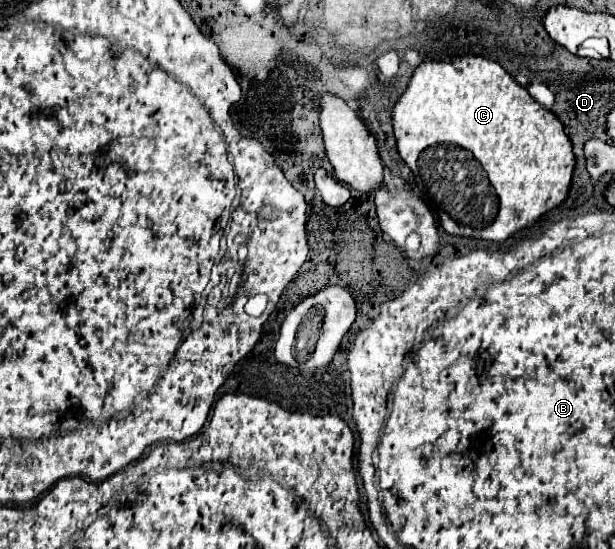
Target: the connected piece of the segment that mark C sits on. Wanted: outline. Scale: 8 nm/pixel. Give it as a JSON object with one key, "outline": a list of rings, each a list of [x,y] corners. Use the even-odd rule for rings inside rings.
{"outline":[[[467,55],[455,59],[455,63],[425,59],[413,71],[407,91],[393,109],[393,129],[399,155],[413,169],[419,189],[423,189],[425,183],[433,205],[441,209],[438,212],[440,225],[449,235],[503,243],[513,233],[535,225],[545,213],[569,197],[575,155],[561,121],[543,109],[499,63],[485,57]]]}

